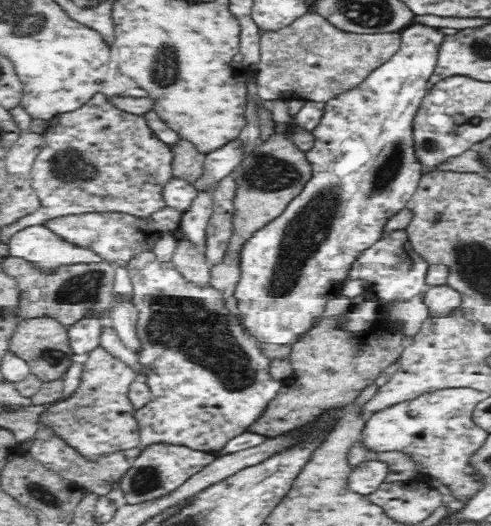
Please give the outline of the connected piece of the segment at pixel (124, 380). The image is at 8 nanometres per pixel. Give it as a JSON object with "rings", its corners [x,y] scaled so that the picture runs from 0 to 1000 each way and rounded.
{"rings":[[[200,656],[177,671],[179,684],[167,703],[167,722],[151,749],[122,757],[94,772],[81,787],[81,814],[106,819],[134,848],[151,854],[167,871],[200,878],[220,863],[287,850],[285,821],[275,779],[263,757],[263,736],[283,722],[285,711],[257,688]]]}

